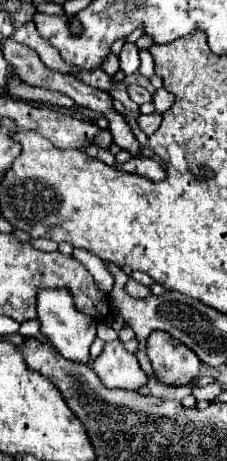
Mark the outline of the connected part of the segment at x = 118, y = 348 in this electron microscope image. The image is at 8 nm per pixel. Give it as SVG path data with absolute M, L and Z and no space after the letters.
M110 341L92 363L94 373L108 389L138 391L148 383L146 373L140 369L134 353L128 353L120 341Z

